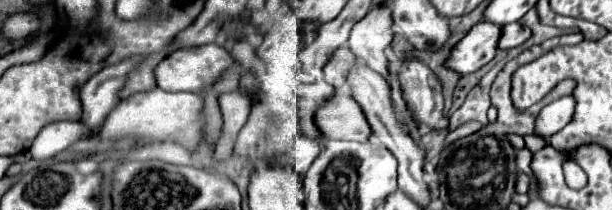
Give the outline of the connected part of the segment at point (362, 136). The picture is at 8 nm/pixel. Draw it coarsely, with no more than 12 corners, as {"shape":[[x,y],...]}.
{"shape":[[346,91],[318,103],[314,121],[328,139],[372,133]]}

